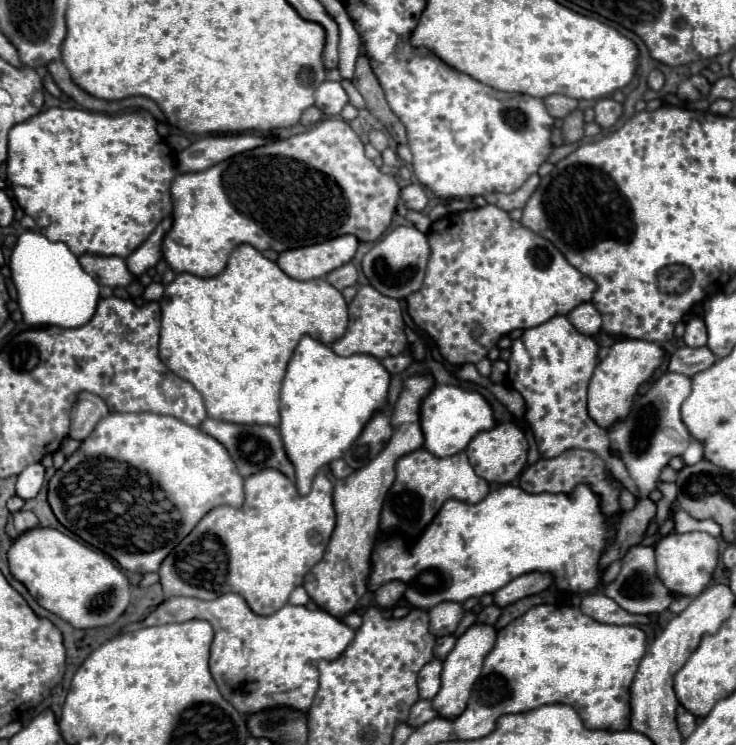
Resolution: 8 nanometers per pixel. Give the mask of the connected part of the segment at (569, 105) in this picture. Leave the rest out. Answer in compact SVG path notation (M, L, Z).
M562 94L546 96L542 102L546 104L548 112L550 112L554 118L564 118L566 114L570 114L572 110L576 110L576 108L578 108L578 100L568 98L568 96L562 96Z

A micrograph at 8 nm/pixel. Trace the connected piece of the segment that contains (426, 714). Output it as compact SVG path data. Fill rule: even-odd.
M418 700L418 702L410 708L410 716L408 716L406 724L412 726L412 728L418 728L418 726L422 726L422 724L434 720L434 718L436 718L436 712L434 712L434 708L432 708L432 702L430 702L430 700Z

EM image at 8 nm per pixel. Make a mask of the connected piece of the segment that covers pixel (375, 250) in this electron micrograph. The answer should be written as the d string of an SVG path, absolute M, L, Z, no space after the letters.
M398 226L366 252L362 260L362 270L378 292L400 300L400 298L410 296L422 286L428 256L430 256L428 236L420 232L416 226Z

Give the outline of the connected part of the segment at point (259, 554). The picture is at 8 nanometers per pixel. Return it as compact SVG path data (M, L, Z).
M264 468L262 472L242 478L242 506L218 506L210 510L162 562L158 574L164 598L192 596L200 600L214 600L226 592L236 592L248 602L248 606L256 614L268 616L288 602L290 592L300 586L308 570L322 560L330 534L336 526L336 514L332 506L332 482L328 480L328 476L320 472L314 478L310 494L306 496L300 496L294 484L276 468Z

